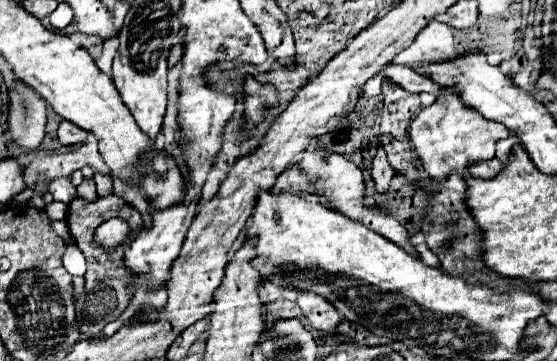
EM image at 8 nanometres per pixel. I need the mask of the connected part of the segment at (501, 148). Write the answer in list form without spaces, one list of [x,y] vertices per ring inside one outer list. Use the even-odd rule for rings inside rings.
[[[510,134],[510,136],[504,138],[504,140],[498,140],[498,144],[496,144],[496,158],[498,158],[502,164],[506,164],[508,158],[510,158],[512,146],[518,144],[518,142],[520,142],[520,140],[518,140],[514,134]]]

